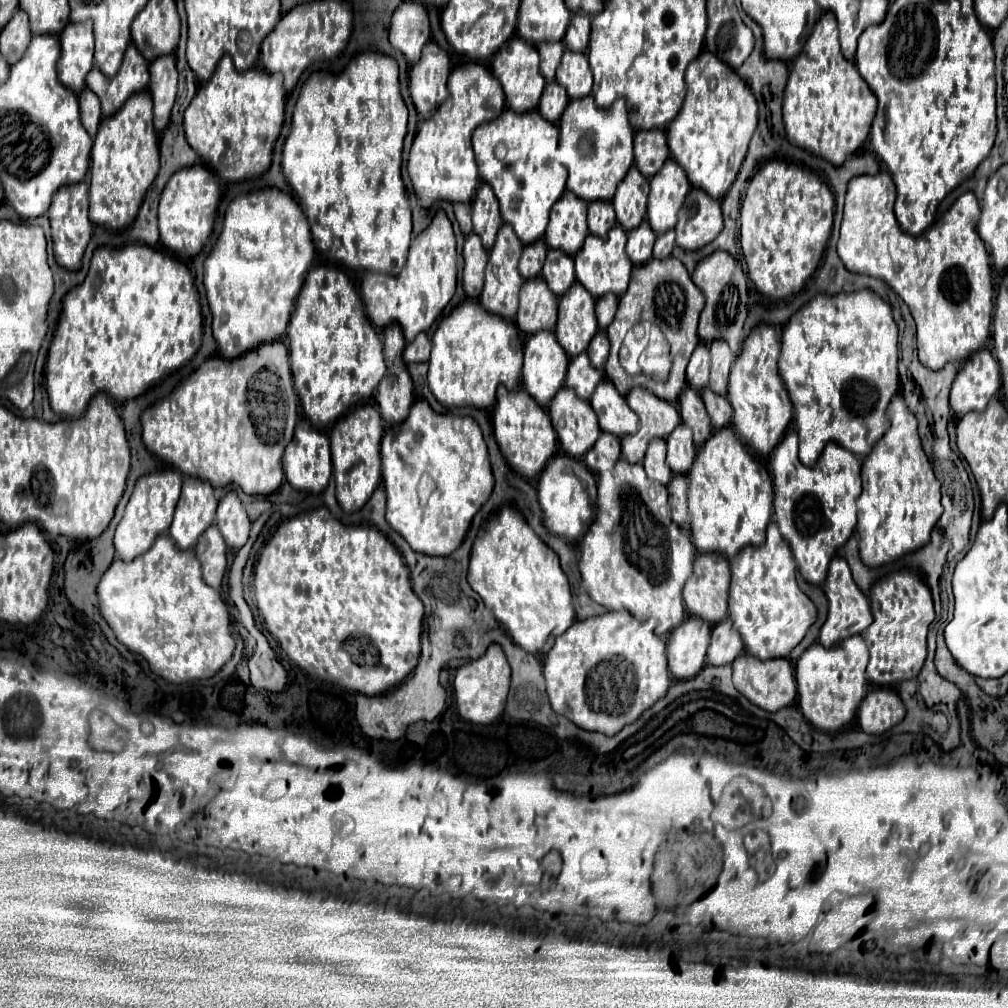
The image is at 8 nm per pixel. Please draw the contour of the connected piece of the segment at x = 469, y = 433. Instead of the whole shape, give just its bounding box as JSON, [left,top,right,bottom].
[382,401,494,555]

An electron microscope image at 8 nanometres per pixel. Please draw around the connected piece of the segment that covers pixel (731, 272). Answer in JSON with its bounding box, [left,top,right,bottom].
[692,251,748,355]

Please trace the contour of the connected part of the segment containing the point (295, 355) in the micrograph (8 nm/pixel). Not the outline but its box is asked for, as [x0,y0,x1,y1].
[288,267,386,429]

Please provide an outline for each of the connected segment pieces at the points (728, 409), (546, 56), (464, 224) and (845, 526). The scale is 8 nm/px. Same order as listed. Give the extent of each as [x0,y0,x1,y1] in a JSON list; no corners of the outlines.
[[702,389,732,429],[538,43,564,81],[454,203,472,235],[770,431,860,585]]

